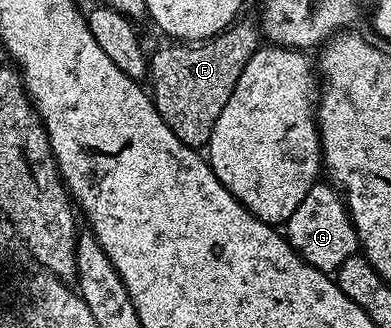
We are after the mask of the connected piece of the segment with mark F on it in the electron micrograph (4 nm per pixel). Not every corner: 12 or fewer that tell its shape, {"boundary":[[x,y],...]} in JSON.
{"boundary":[[255,20],[199,43],[164,43],[148,63],[158,115],[207,146],[246,63]]}

